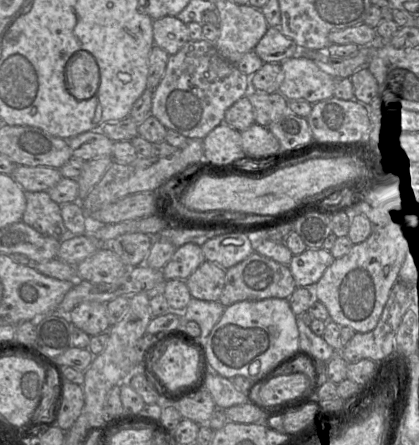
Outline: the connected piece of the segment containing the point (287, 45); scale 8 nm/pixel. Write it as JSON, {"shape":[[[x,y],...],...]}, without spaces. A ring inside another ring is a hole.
{"shape":[[[269,27],[254,52],[264,63],[281,63],[300,54],[300,49],[279,27]]]}

